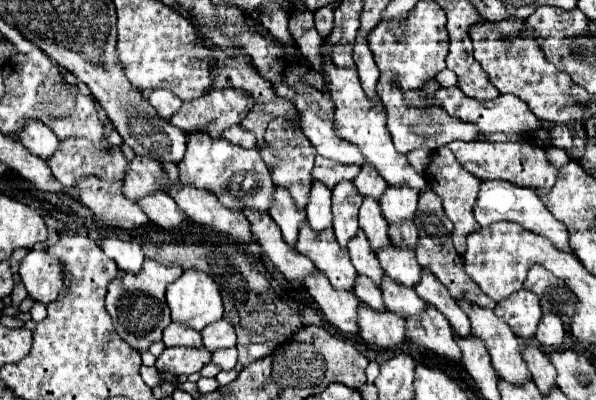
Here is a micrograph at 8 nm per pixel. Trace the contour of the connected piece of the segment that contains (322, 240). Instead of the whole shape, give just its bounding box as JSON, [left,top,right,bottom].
[297,224,357,290]

